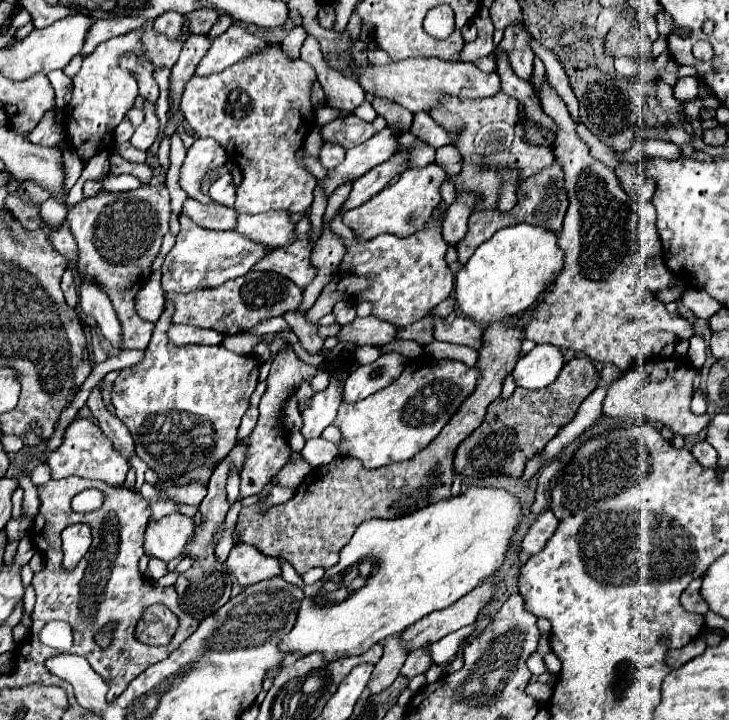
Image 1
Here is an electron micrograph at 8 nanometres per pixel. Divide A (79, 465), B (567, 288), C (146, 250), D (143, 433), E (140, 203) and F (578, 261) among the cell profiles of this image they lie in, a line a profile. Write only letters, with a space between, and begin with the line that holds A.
A
B F
C E
D

